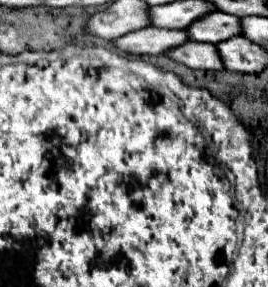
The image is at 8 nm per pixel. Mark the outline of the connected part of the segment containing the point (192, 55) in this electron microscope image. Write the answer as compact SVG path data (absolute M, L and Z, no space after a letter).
M187 40L185 44L181 44L181 48L173 48L173 52L165 52L165 56L169 56L171 60L177 60L177 62L185 64L187 68L193 68L193 70L197 70L197 68L221 70L223 68L215 44Z

